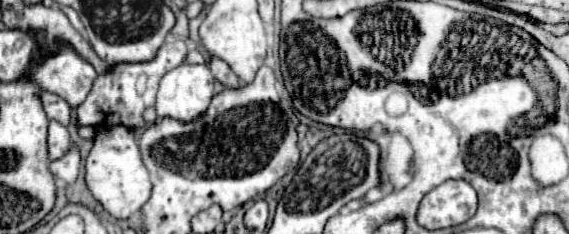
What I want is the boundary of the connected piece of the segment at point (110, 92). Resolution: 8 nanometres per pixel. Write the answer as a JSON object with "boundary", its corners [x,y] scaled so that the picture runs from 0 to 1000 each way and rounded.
{"boundary":[[[302,179],[302,188],[285,188],[271,256],[260,265],[218,265],[197,282],[190,308],[176,316],[165,342],[165,368],[155,402],[155,419],[134,462],[134,530],[137,547],[144,538],[162,538],[169,556],[179,547],[197,547],[197,538],[221,538],[228,556],[253,547],[253,470],[274,444],[274,385],[281,333],[299,308],[302,291],[316,282],[327,248],[327,188],[323,179]]]}

